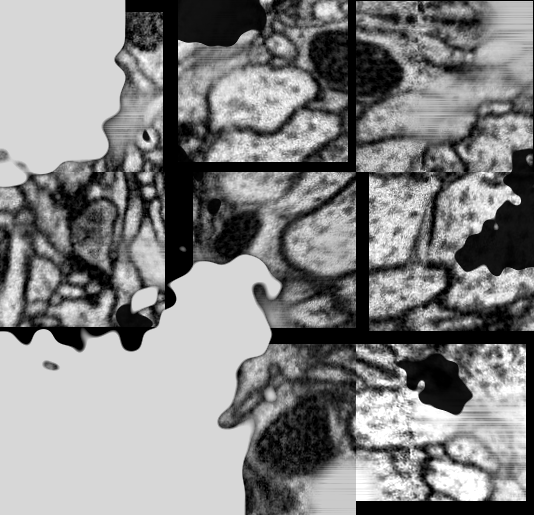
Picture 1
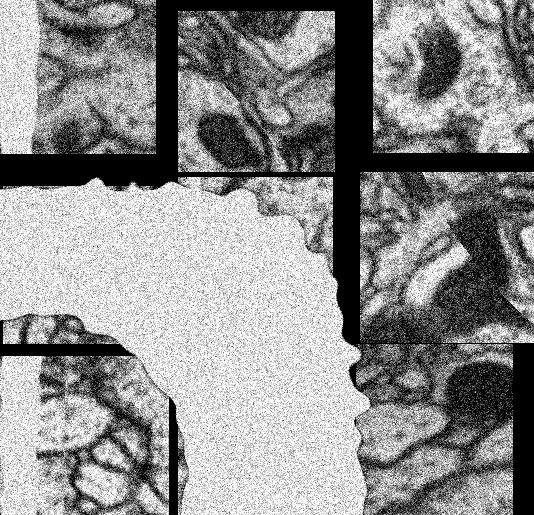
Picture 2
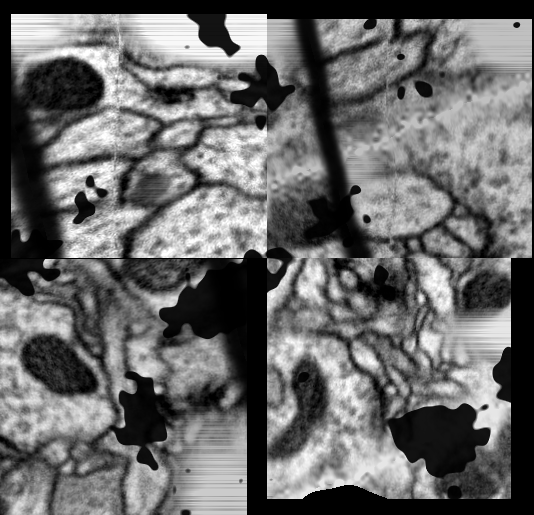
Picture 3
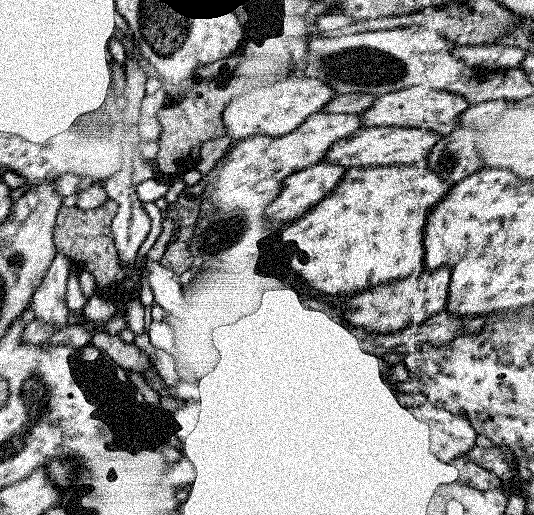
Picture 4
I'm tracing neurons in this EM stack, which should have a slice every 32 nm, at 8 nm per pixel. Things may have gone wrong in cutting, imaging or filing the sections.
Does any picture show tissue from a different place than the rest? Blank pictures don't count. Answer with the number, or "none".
none

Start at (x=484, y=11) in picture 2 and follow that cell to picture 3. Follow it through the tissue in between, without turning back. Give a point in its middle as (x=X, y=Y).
(x=366, y=357)

